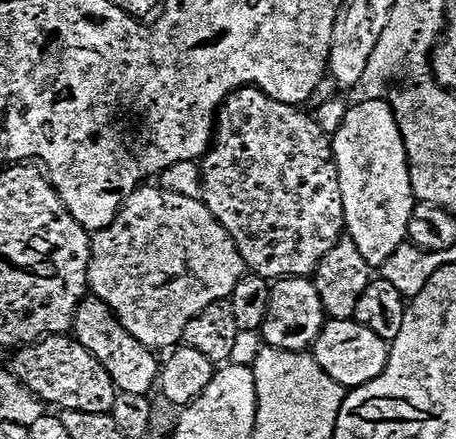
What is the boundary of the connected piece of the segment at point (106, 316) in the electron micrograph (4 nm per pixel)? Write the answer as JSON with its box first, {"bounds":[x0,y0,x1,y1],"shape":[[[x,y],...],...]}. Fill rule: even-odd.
{"bounds":[75,300,159,395],"shape":[[[100,300],[92,301],[93,302],[86,301],[77,311],[75,319],[75,337],[77,341],[83,344],[83,348],[87,348],[93,353],[99,360],[99,364],[103,364],[103,368],[107,368],[110,371],[112,371],[115,366],[113,358],[121,357],[122,378],[119,378],[120,393],[148,395],[150,391],[154,389],[154,379],[156,379],[159,374],[158,355],[150,350],[148,346],[145,346],[137,340],[104,302]],[[136,362],[138,362],[137,374],[141,378],[132,378],[132,366],[135,365]]]}

